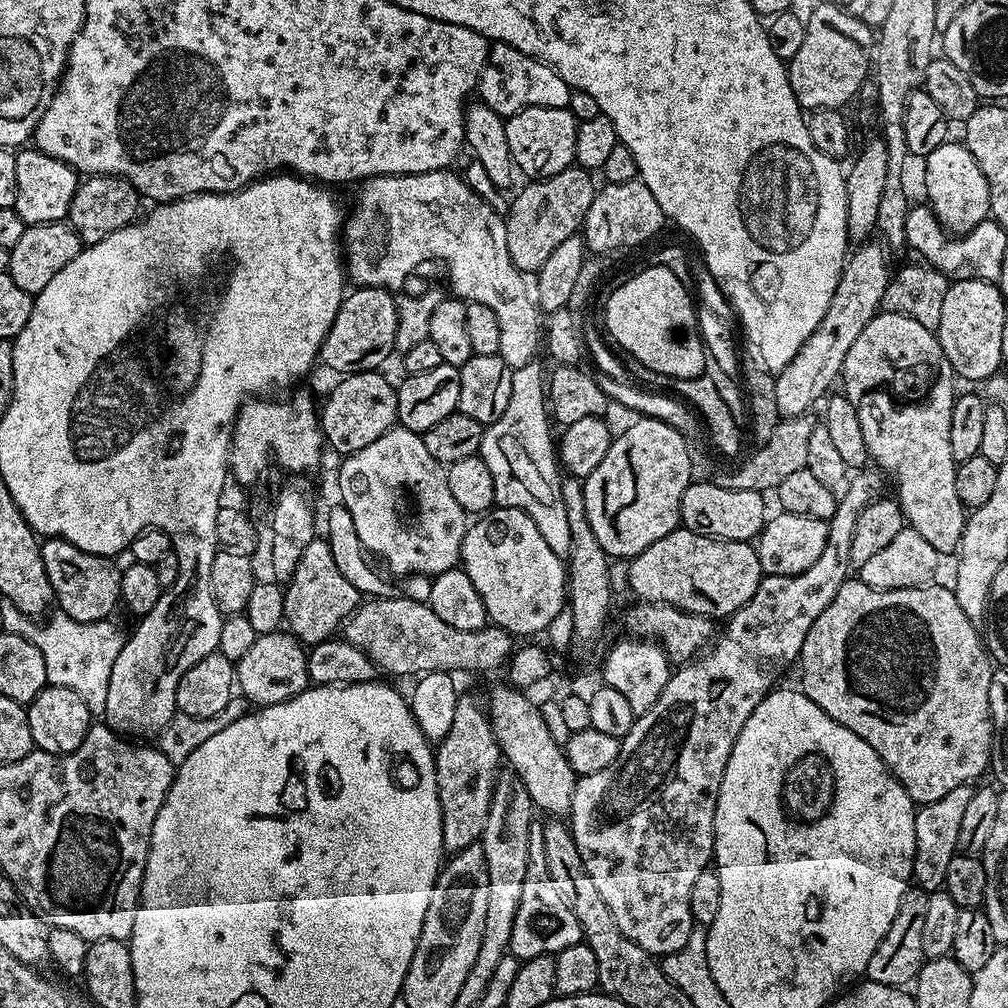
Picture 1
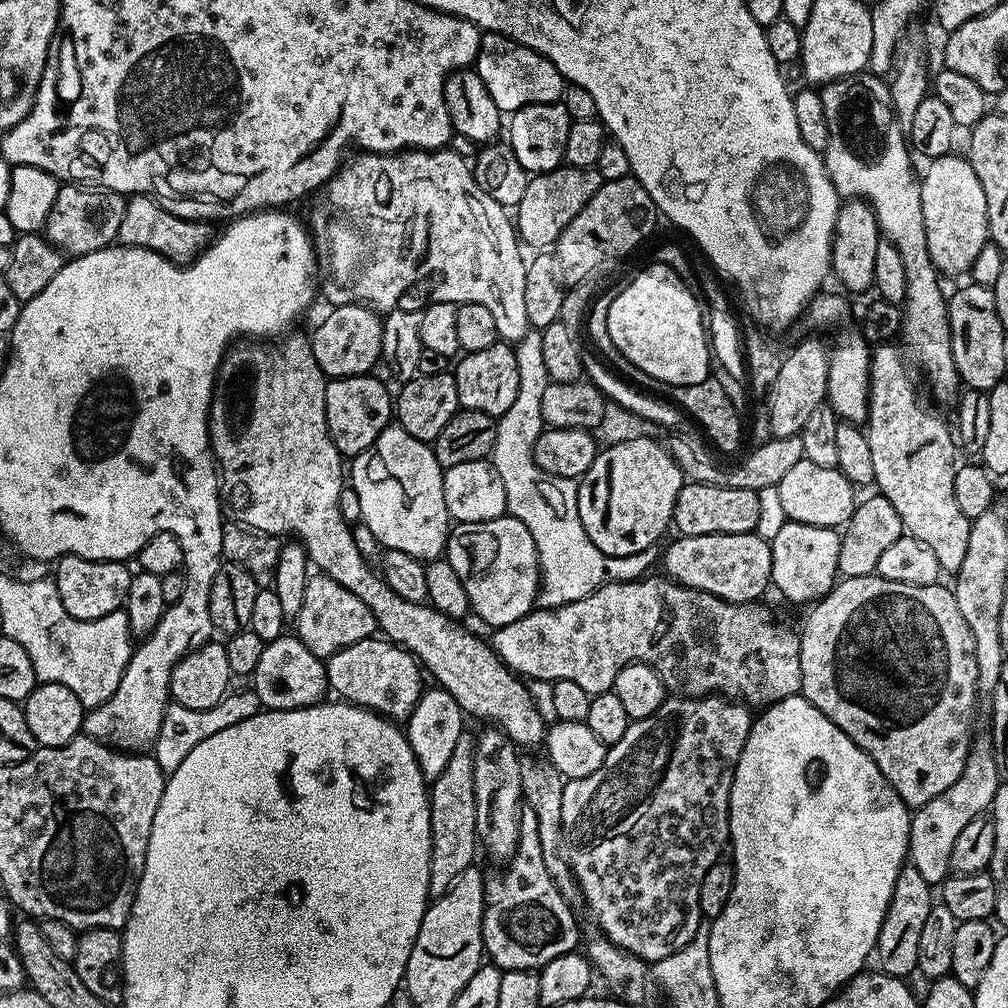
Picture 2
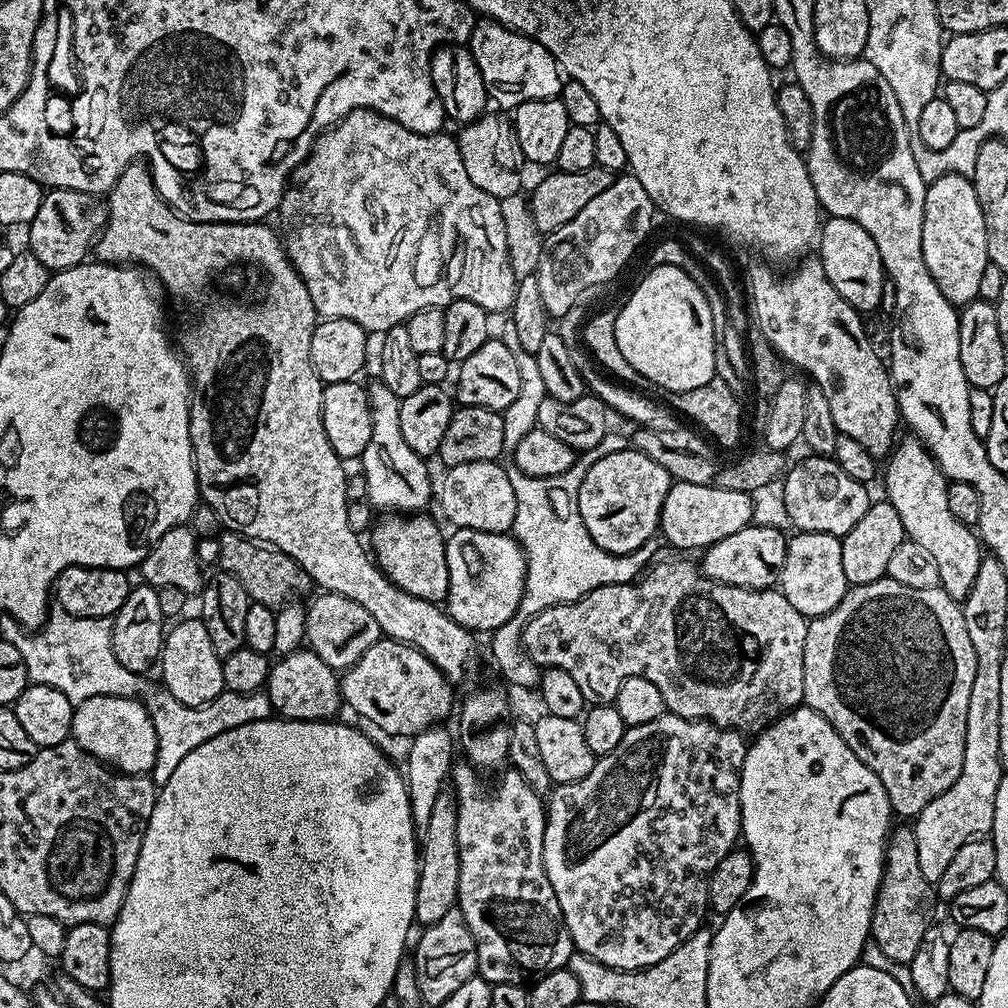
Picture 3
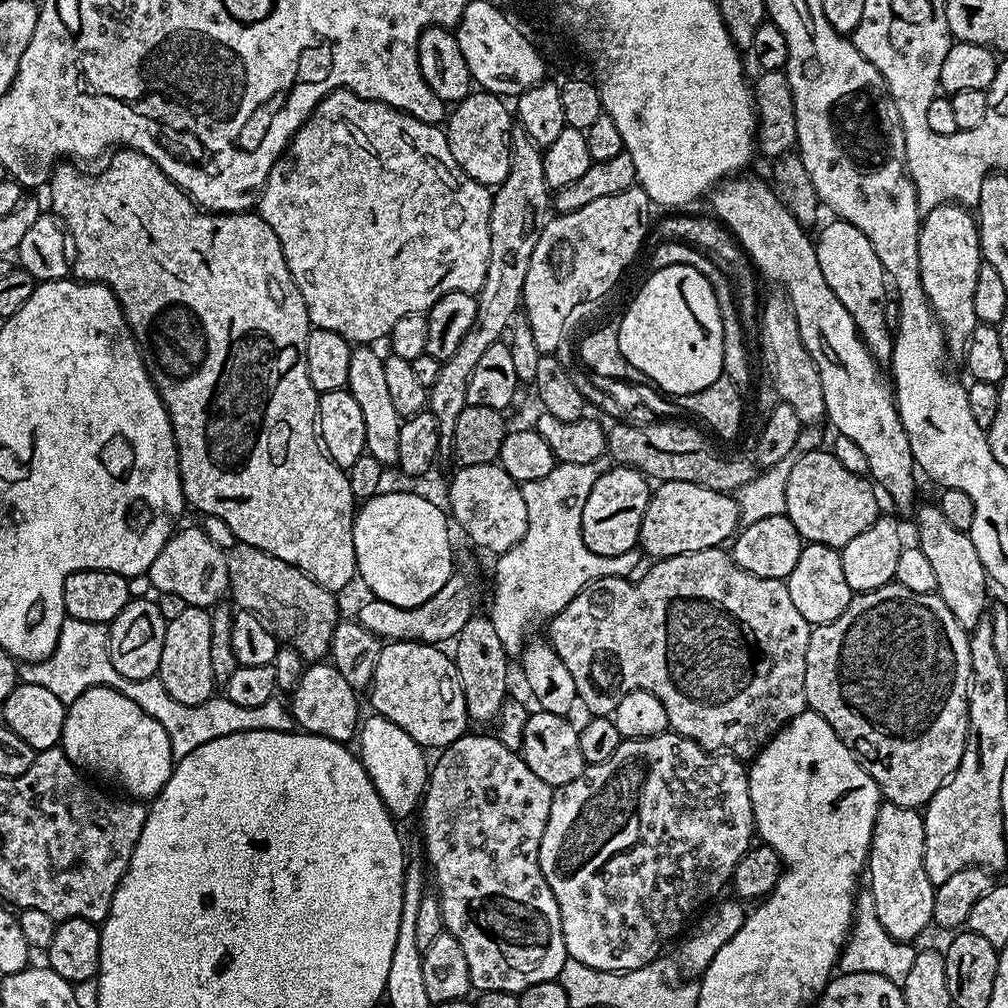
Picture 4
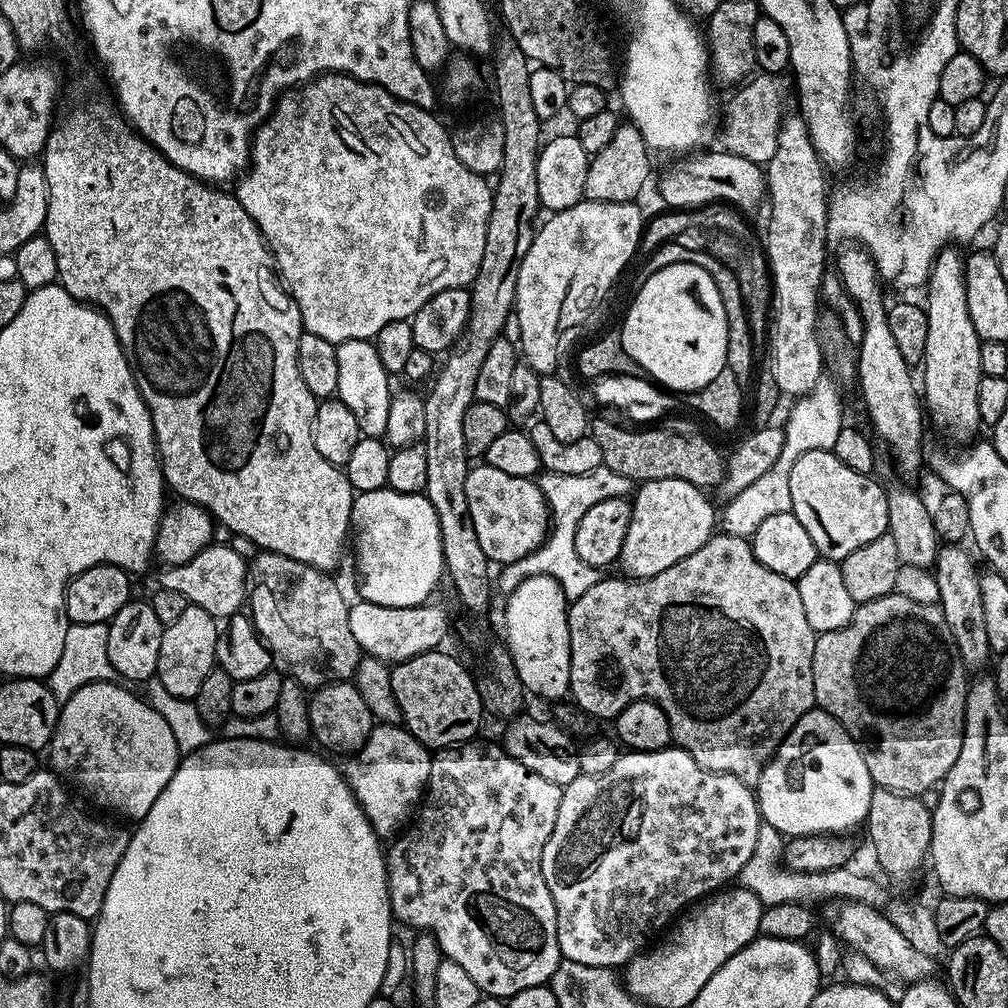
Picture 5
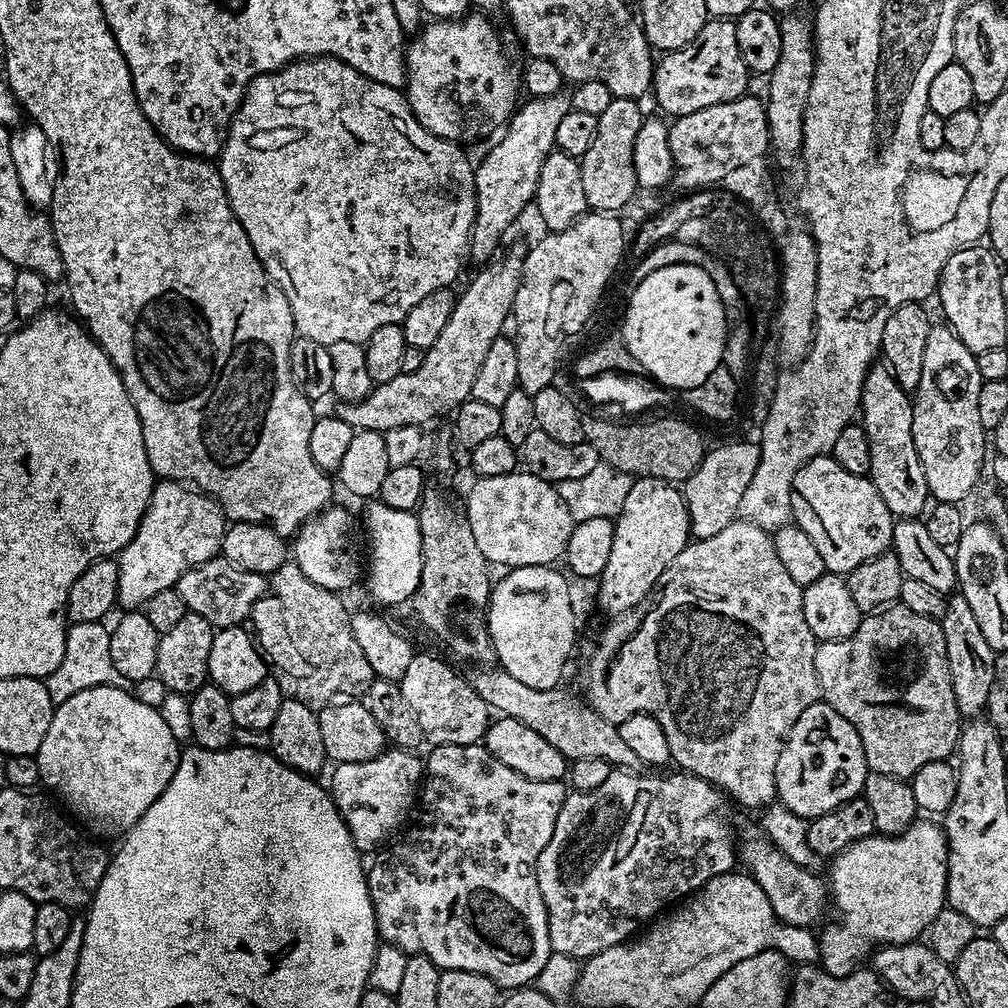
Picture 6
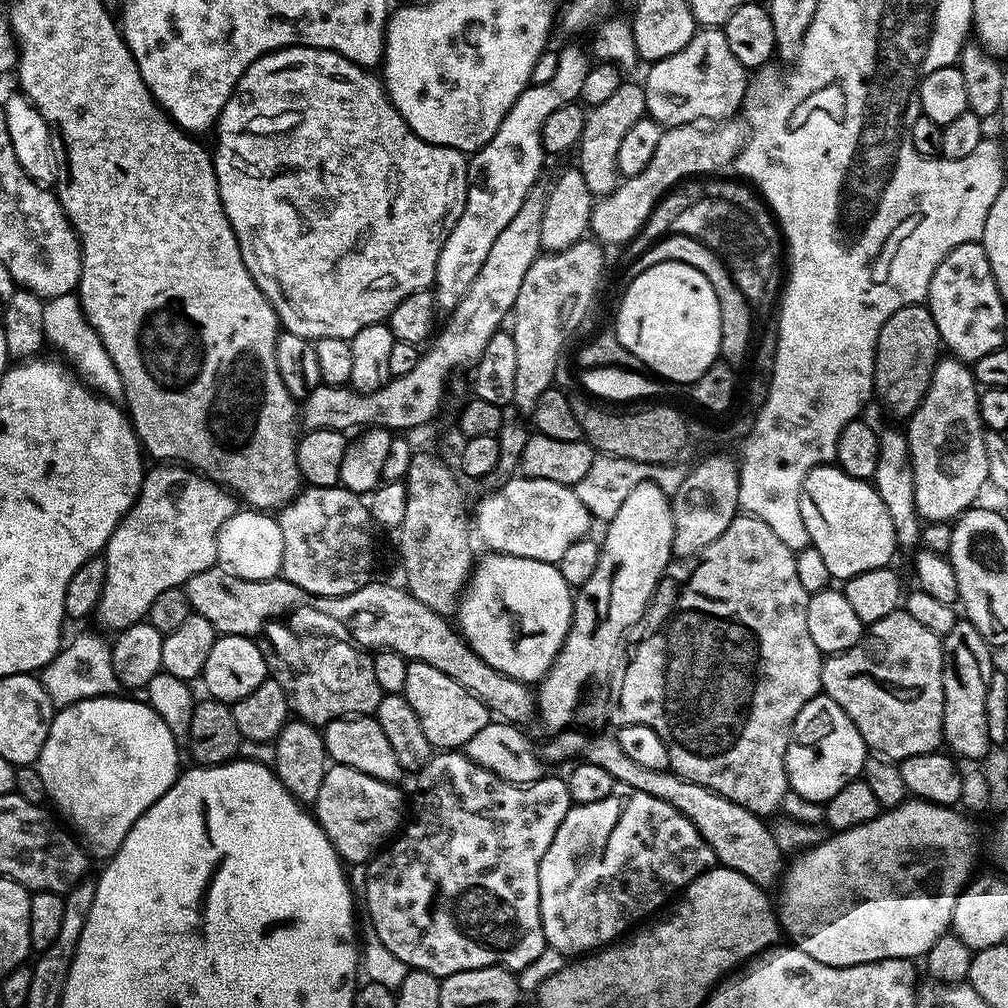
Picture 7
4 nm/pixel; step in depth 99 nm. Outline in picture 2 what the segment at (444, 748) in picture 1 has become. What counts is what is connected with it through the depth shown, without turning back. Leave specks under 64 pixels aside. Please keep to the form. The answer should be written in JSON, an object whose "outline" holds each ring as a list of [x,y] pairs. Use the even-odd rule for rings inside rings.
{"outline":[[[465,734],[458,738],[458,746],[454,746],[454,754],[450,762],[446,762],[446,770],[431,781],[430,795],[430,830],[432,831],[432,853],[430,854],[430,882],[428,895],[438,898],[446,894],[446,890],[462,874],[462,870],[473,867],[478,852],[476,835],[476,803],[474,802],[474,740]]]}

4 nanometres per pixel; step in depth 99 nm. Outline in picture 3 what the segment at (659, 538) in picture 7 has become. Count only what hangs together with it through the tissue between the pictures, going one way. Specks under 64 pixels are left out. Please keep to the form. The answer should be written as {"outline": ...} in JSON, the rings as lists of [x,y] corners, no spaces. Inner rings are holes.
{"outline":[[[676,482],[666,494],[666,502],[662,502],[658,532],[676,548],[703,550],[751,524],[752,498],[749,493],[711,488],[708,484],[698,486],[694,482]]]}

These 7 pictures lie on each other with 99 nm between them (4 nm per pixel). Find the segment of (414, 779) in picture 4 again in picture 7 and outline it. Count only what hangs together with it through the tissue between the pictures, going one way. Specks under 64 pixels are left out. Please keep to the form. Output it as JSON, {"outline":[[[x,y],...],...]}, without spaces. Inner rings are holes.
{"outline":[[[331,765],[314,803],[314,815],[341,861],[365,863],[398,829],[404,818],[402,796],[391,781],[370,778],[353,767]]]}

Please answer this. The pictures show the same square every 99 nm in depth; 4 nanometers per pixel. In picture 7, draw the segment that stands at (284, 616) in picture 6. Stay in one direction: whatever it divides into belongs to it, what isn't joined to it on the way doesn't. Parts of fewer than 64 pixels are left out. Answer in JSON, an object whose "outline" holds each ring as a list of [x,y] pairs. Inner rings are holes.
{"outline":[[[284,622],[269,623],[267,636],[277,658],[284,663],[282,683],[288,692],[288,707],[308,724],[323,726],[332,720],[343,720],[350,716],[373,715],[378,702],[386,695],[378,686],[372,656],[347,639],[299,636],[291,632]]]}

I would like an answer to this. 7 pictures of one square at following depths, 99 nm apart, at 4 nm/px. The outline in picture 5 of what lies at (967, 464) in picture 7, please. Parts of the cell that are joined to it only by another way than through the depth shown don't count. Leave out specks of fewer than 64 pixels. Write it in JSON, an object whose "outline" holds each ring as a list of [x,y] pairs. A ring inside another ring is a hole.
{"outline":[[[949,246],[944,251],[939,252],[936,256],[936,261],[932,264],[932,273],[928,275],[928,283],[926,285],[926,293],[928,292],[928,304],[926,303],[926,311],[928,317],[926,318],[926,350],[924,351],[924,359],[922,361],[922,369],[924,368],[924,388],[922,384],[922,404],[926,409],[927,419],[945,436],[948,440],[957,440],[957,445],[964,446],[973,439],[972,436],[976,431],[982,428],[980,422],[980,415],[978,414],[978,382],[982,375],[982,354],[980,353],[981,338],[974,330],[974,322],[970,322],[970,310],[966,306],[966,286],[964,285],[964,261],[963,255],[959,256],[955,252],[955,247]]]}

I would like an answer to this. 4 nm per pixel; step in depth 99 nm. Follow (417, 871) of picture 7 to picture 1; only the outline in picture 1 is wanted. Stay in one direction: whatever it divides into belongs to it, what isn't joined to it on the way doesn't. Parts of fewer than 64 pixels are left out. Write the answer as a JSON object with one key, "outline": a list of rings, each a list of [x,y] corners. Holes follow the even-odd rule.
{"outline":[[[533,830],[530,834],[530,858],[526,866],[526,882],[522,882],[522,902],[518,914],[514,914],[514,928],[510,930],[508,952],[523,962],[539,956],[550,956],[566,950],[566,946],[581,943],[580,923],[568,903],[558,894],[554,878],[546,866],[546,846],[542,846],[542,834]]]}

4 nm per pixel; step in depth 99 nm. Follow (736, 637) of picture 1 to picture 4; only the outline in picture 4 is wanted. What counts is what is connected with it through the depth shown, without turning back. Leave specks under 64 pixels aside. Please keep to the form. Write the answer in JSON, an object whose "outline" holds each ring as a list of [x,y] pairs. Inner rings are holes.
{"outline":[[[671,730],[650,738],[621,739],[618,750],[614,750],[614,754],[606,758],[606,762],[587,765],[584,772],[578,774],[578,778],[574,778],[574,782],[566,782],[553,791],[550,818],[542,834],[540,865],[542,874],[558,902],[558,910],[562,918],[562,938],[566,942],[569,957],[578,962],[586,962],[586,966],[594,966],[594,970],[614,970],[615,972],[638,970],[642,966],[653,963],[657,959],[655,956],[679,934],[680,927],[692,915],[695,917],[705,905],[715,901],[721,895],[719,892],[731,881],[738,862],[748,853],[753,844],[754,825],[748,793],[748,768],[745,761],[731,754],[708,752],[702,746],[698,746],[698,742],[679,736]]]}

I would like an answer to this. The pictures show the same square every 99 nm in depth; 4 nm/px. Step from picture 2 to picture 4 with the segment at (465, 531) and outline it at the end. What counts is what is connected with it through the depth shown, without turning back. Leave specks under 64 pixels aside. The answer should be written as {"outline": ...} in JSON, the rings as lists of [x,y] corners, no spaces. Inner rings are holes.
{"outline":[[[453,571],[452,576],[442,586],[442,590],[434,594],[429,601],[417,608],[396,608],[390,602],[368,598],[360,608],[358,622],[366,630],[370,630],[381,641],[419,640],[422,644],[443,645],[443,640],[455,641],[456,635],[470,622],[472,616],[477,615],[476,608],[476,580],[468,572]]]}

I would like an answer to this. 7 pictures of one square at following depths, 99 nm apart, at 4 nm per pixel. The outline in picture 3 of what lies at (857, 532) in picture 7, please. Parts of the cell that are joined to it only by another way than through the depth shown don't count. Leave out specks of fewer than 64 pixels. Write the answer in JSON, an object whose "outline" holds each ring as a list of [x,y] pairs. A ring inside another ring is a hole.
{"outline":[[[808,454],[805,460],[800,460],[793,468],[791,465],[787,469],[783,481],[789,525],[802,532],[834,534],[843,538],[850,530],[854,530],[854,525],[861,520],[862,514],[866,514],[870,503],[869,489],[865,485],[854,482],[854,478],[850,478],[850,474],[846,474],[846,470],[842,470],[842,466],[838,466],[835,460],[827,456]]]}

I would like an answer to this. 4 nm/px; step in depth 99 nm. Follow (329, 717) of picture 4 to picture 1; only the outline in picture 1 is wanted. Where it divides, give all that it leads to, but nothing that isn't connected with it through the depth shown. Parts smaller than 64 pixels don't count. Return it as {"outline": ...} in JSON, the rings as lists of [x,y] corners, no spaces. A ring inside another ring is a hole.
{"outline":[[[284,630],[257,635],[254,646],[235,665],[234,680],[239,695],[241,692],[252,706],[286,702],[310,687],[305,645]]]}

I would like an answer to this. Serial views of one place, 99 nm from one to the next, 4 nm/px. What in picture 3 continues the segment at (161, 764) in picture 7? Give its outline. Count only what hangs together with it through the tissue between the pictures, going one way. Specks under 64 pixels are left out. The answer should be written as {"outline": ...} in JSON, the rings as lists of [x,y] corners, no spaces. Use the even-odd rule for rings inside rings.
{"outline":[[[98,695],[77,705],[72,713],[72,735],[91,756],[130,776],[151,773],[158,754],[158,738],[150,714],[131,696]]]}

